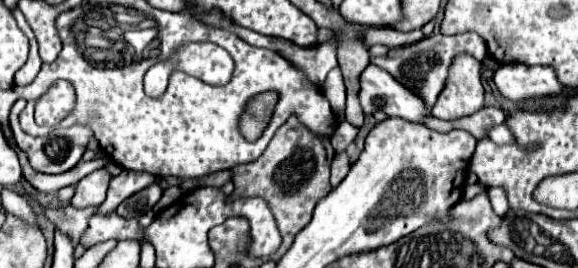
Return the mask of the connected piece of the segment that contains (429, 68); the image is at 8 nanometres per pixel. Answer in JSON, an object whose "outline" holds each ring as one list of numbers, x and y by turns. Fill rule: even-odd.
{"outline":[[434,33,430,37,420,39,414,45,406,45,406,47,394,47,388,51,388,55,382,57,372,57,372,63,378,65,380,69,386,69,394,79,398,79,402,85,416,89,418,95,422,95,422,99,426,101,428,107,432,107,436,103,436,97,440,95,446,75,448,75,448,67,454,59,454,55,458,53,468,53,474,59,482,61,488,55,486,43,478,33,460,33,454,37,446,37,440,33]]}

